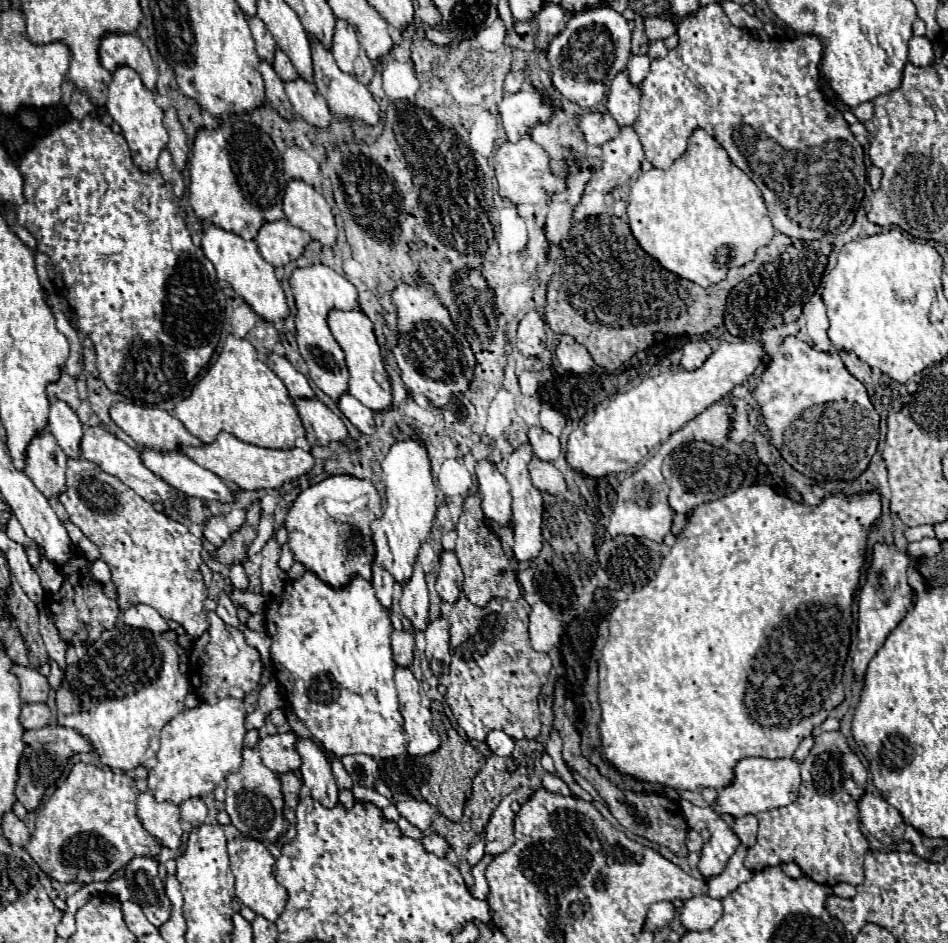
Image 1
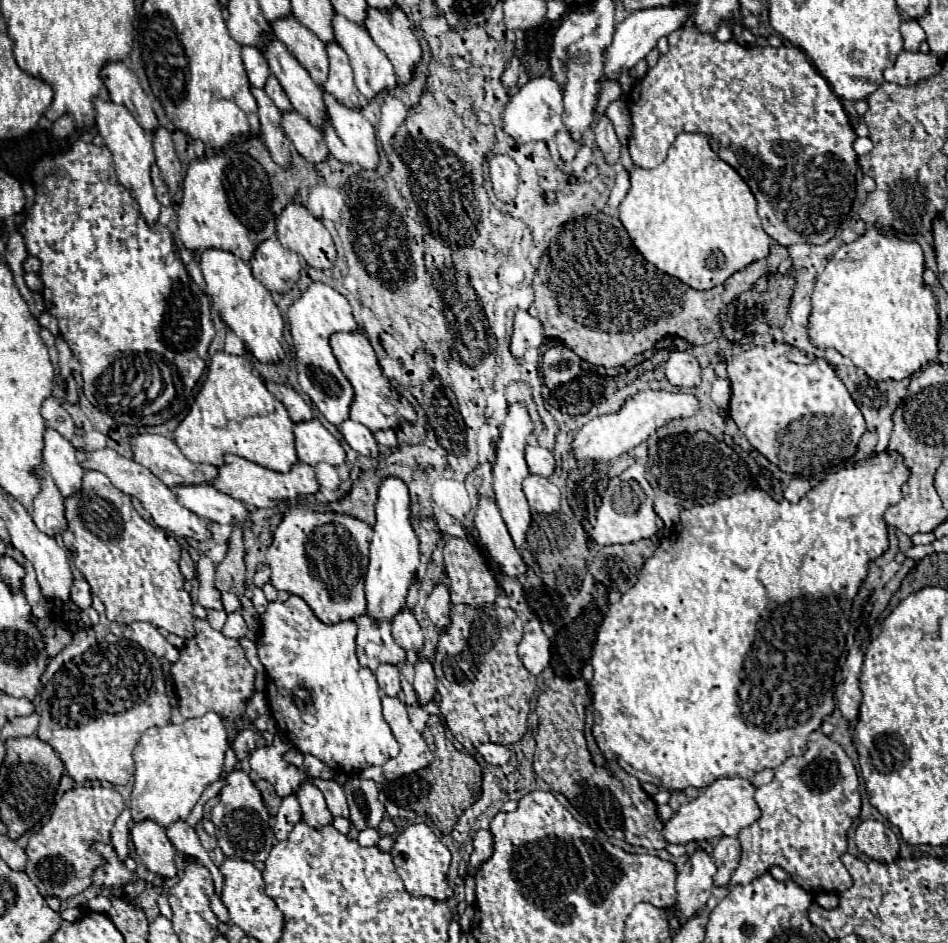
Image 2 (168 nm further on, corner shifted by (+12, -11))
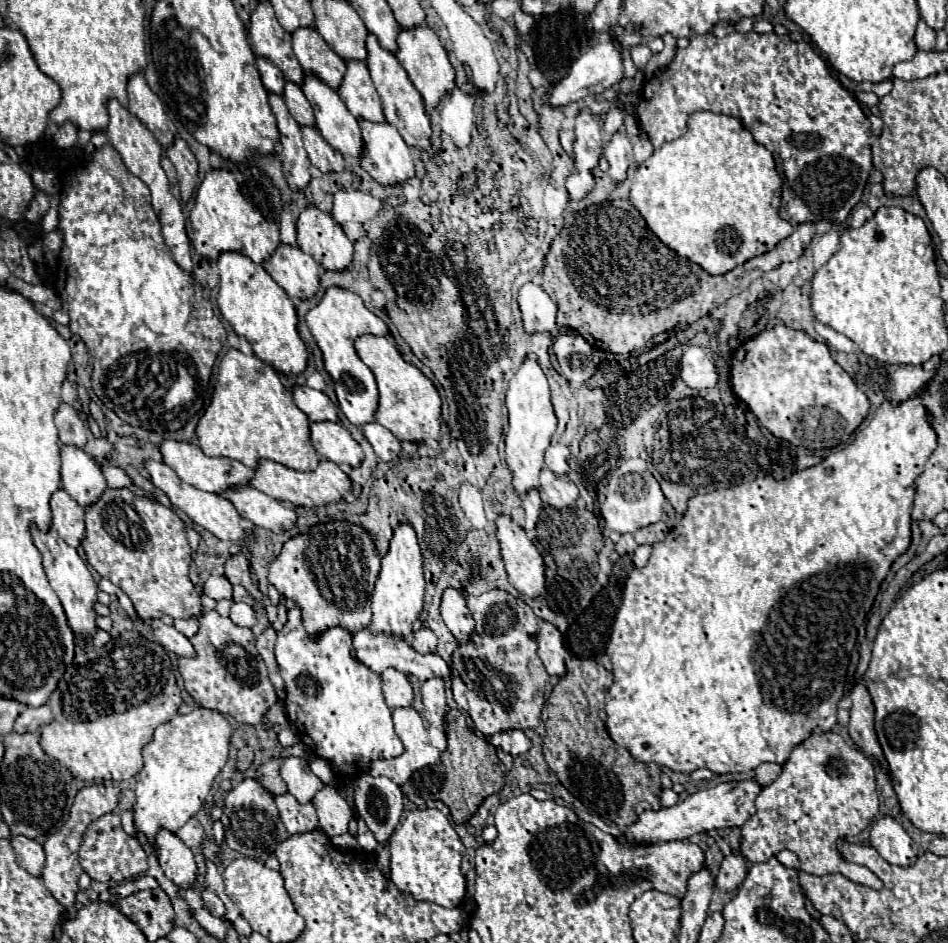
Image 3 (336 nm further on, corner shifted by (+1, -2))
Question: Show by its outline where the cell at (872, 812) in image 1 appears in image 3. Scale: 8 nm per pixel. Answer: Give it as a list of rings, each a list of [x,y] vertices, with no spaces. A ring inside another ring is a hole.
[[[881,817],[873,821],[871,845],[891,865],[907,867],[913,865],[917,859],[917,851],[911,835],[893,817]]]

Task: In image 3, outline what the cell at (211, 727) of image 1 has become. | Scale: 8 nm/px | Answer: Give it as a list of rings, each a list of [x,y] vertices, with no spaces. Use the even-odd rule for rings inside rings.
[[[203,707],[193,709],[189,715],[175,715],[155,729],[151,743],[143,747],[145,767],[137,775],[137,831],[143,831],[147,839],[153,839],[161,827],[175,833],[203,807],[217,773],[227,763],[231,735],[233,727],[227,717]]]

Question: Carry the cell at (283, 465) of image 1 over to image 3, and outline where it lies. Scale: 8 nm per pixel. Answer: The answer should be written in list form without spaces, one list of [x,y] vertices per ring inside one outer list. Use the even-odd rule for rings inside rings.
[[[259,459],[255,475],[249,481],[249,485],[263,491],[265,495],[269,495],[277,501],[289,501],[291,505],[307,505],[307,507],[337,503],[351,491],[349,477],[337,467],[337,463],[327,461],[327,459],[321,459],[317,469],[313,469],[313,471],[295,471],[295,469],[289,469],[281,463]]]

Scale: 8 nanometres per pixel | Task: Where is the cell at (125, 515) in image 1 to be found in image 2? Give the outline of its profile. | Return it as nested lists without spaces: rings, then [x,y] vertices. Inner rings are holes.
[[[90,470],[84,474],[82,492],[66,498],[68,528],[62,534],[74,566],[92,586],[92,594],[106,606],[108,620],[120,624],[148,622],[182,638],[194,636],[192,598],[182,588],[184,576],[178,568],[180,544],[166,530],[146,522],[136,510],[132,518],[130,496],[116,490],[108,476]],[[112,512],[120,516],[116,526]]]

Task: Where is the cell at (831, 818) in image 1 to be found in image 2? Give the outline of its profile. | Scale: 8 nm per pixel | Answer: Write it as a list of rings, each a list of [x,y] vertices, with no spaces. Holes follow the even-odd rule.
[[[816,730],[808,736],[808,750],[776,766],[774,774],[774,780],[756,788],[754,794],[762,816],[738,834],[742,856],[732,884],[748,884],[778,864],[810,894],[848,890],[852,876],[840,856],[846,852],[846,834],[854,816],[860,814],[858,774],[852,760],[840,744]]]

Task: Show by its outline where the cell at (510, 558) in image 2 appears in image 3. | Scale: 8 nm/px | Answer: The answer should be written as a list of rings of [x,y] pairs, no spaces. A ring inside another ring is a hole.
[[[501,513],[495,523],[509,583],[527,597],[539,597],[545,591],[545,565],[541,553],[525,535],[525,529],[511,517]]]

